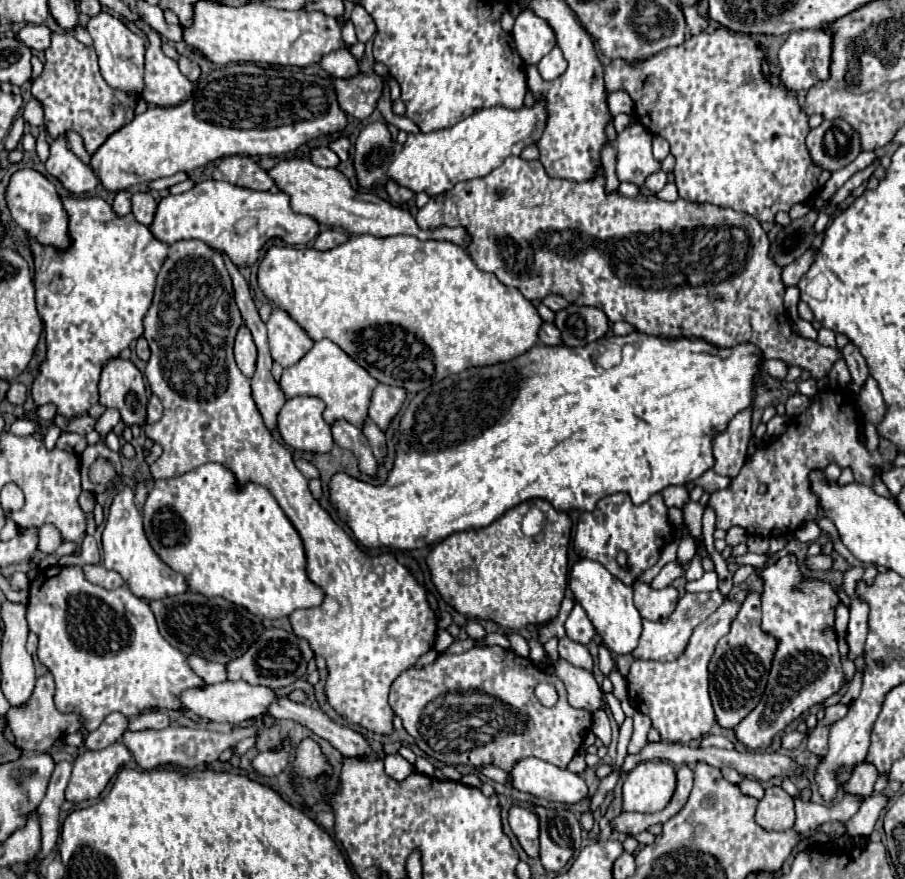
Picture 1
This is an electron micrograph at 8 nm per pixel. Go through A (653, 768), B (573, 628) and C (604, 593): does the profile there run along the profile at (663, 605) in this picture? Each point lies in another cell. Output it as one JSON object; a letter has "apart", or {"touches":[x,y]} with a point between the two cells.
{"A":"apart","B":"apart","C":{"touches":[635,604]}}

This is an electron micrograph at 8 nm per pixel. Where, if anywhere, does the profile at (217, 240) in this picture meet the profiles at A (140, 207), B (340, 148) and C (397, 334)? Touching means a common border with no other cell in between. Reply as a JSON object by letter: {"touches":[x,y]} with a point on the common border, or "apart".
{"A":{"touches":[154,214]},"B":"apart","C":{"touches":[293,245]}}

